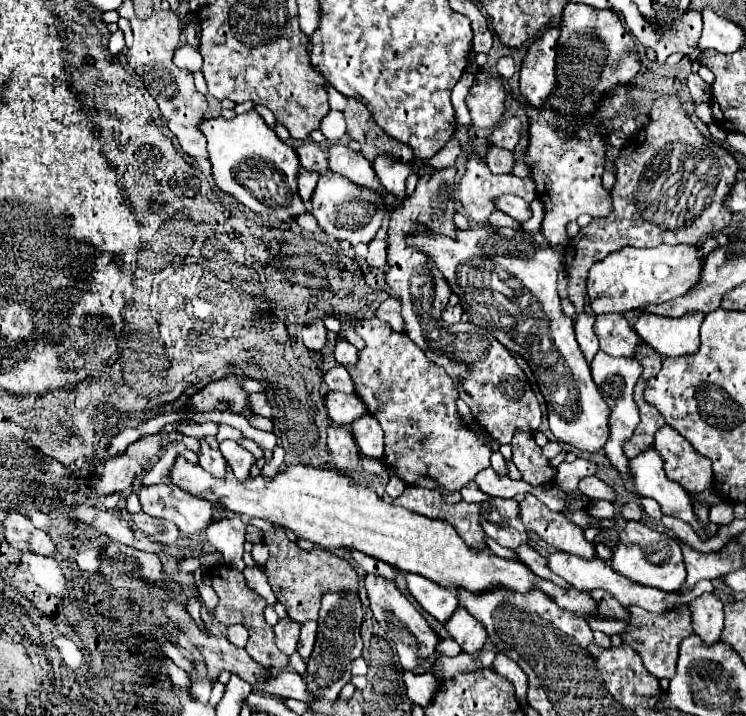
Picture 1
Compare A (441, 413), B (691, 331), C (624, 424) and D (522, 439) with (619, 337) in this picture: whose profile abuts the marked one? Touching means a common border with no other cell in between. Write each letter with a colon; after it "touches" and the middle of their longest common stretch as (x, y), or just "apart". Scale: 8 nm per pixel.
A: apart
B: touches (636, 332)
C: touches (615, 356)
D: apart

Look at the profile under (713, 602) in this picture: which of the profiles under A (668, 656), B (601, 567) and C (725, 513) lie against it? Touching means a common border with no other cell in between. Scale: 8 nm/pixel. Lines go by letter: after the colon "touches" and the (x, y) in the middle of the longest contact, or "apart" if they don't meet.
A: touches (690, 618)
B: touches (700, 595)
C: apart

